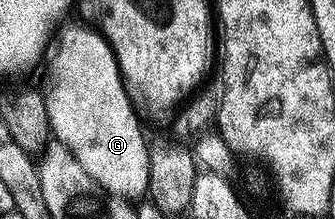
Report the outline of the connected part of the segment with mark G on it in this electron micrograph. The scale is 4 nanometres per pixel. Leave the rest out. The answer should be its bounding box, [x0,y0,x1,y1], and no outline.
[44,26,150,200]

